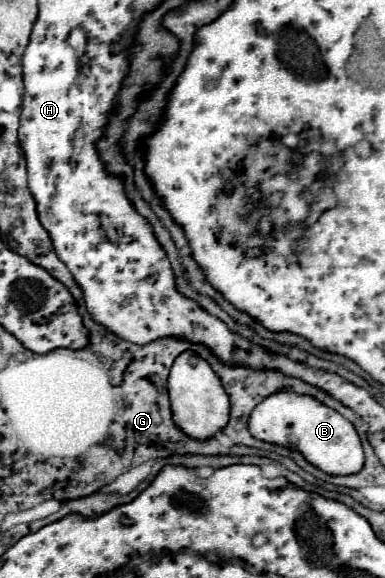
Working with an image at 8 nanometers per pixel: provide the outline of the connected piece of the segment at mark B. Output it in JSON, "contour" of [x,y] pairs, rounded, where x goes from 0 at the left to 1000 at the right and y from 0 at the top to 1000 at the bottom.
{"contour":[[[730,673],[688,687],[652,711],[647,746],[657,756],[678,763],[777,777],[808,804],[829,808],[834,815],[855,822],[917,822],[938,815],[943,798],[948,798],[938,760],[917,732],[808,683],[782,683],[766,676]]]}

